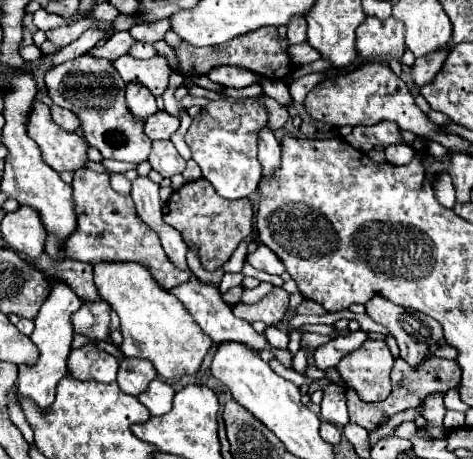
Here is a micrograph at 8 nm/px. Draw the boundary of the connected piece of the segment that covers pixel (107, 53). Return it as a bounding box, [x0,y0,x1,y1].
[89,31,135,61]

